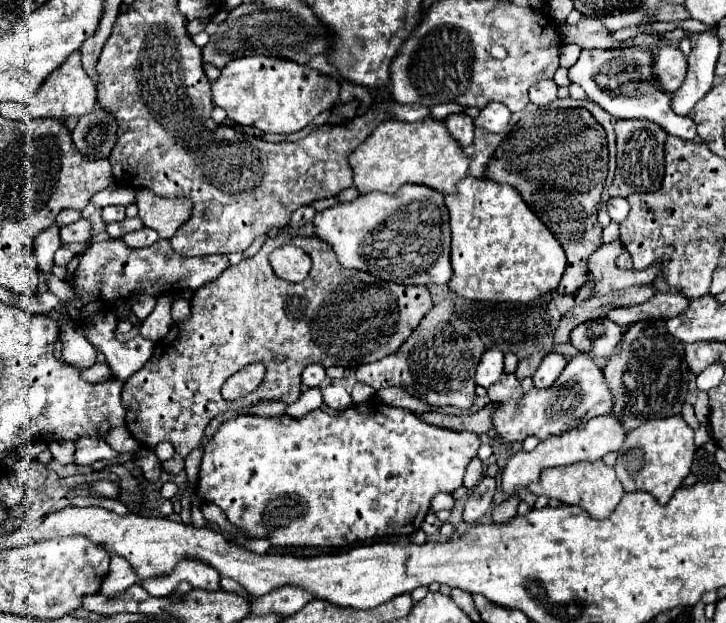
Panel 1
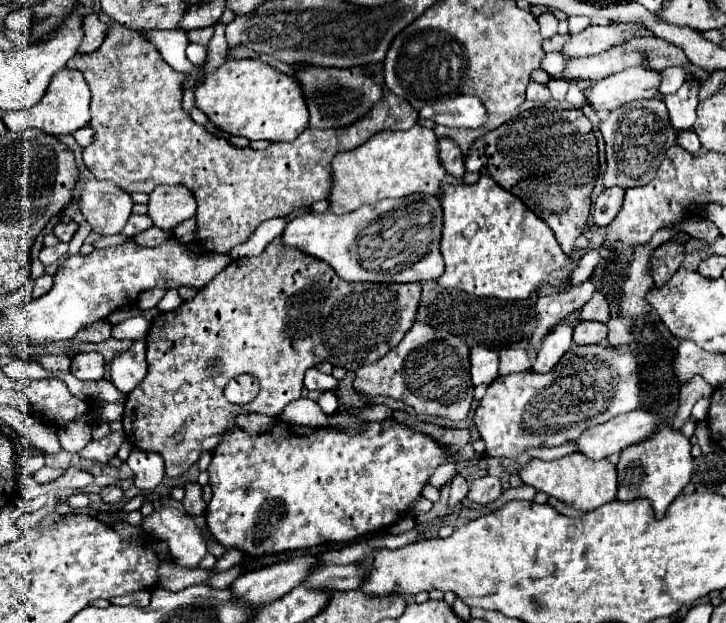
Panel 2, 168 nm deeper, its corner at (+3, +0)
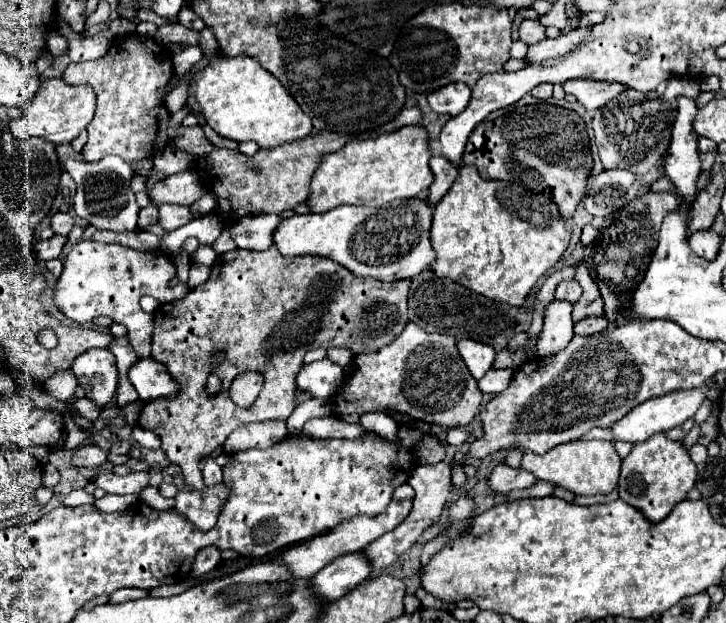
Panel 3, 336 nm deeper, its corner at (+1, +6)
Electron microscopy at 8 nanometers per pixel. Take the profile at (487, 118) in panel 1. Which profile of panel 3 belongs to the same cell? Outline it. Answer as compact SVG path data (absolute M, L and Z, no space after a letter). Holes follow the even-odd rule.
M463 82L447 84L447 86L439 88L437 92L429 94L427 100L429 100L429 106L433 112L457 116L467 108L467 104L471 100L471 88Z

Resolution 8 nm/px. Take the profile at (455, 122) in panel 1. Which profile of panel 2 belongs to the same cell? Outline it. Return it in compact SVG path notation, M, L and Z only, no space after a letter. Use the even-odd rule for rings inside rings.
M443 138L439 142L439 162L441 162L441 166L445 168L447 174L451 174L455 178L463 178L463 170L465 170L463 154L453 140Z

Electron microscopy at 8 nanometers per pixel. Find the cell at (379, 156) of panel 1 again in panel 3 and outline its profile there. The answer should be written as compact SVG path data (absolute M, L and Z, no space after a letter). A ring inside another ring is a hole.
M403 126L393 132L385 132L377 138L369 140L355 140L347 142L341 150L335 154L325 156L321 166L315 172L315 178L311 182L311 196L309 196L309 206L311 212L327 212L331 208L351 204L351 206L381 206L385 202L391 202L395 198L415 198L423 190L431 186L435 180L429 168L429 132L423 126Z

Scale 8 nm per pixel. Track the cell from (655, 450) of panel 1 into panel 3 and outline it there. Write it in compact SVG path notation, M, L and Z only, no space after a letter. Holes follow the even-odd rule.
M655 434L645 442L633 444L629 456L623 458L621 478L619 478L619 498L635 506L645 514L647 520L663 520L677 502L685 500L687 492L693 488L697 478L697 466L689 458L689 450L665 434Z

